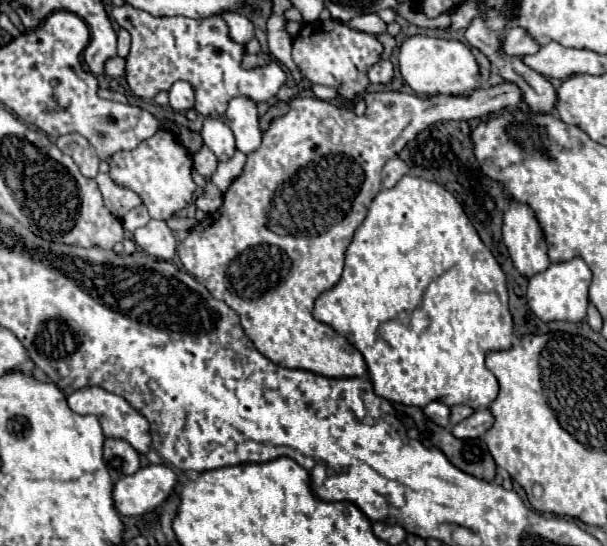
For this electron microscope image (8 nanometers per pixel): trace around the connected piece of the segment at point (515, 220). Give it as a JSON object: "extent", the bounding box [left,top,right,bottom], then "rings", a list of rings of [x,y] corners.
{"extent":[503,198,551,278],"rings":[[[509,198],[509,208],[503,216],[503,242],[515,268],[527,278],[551,264],[543,230],[529,204]]]}

